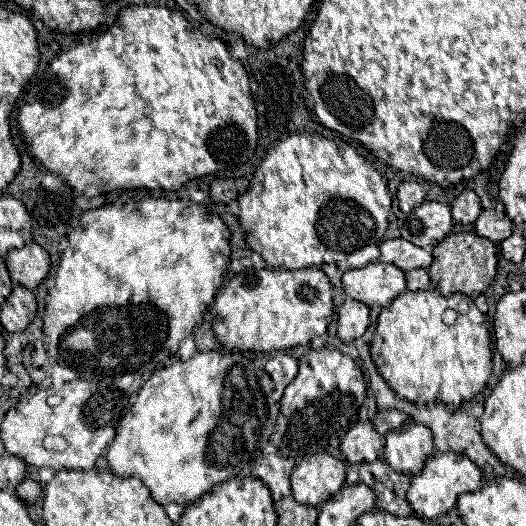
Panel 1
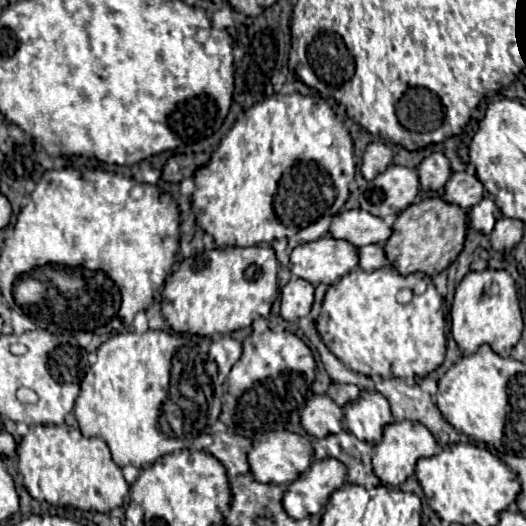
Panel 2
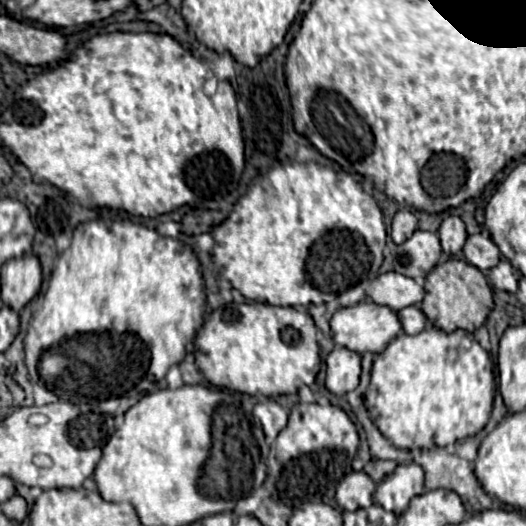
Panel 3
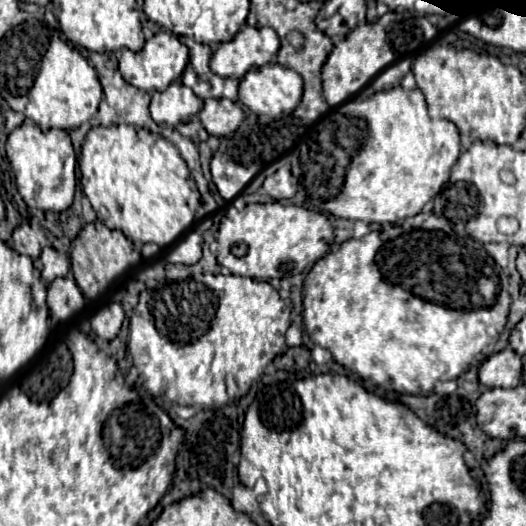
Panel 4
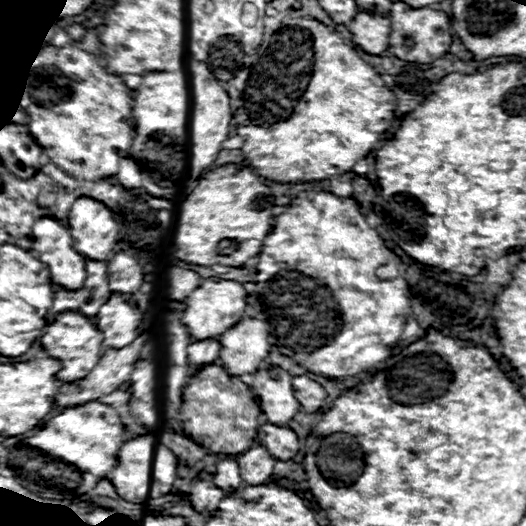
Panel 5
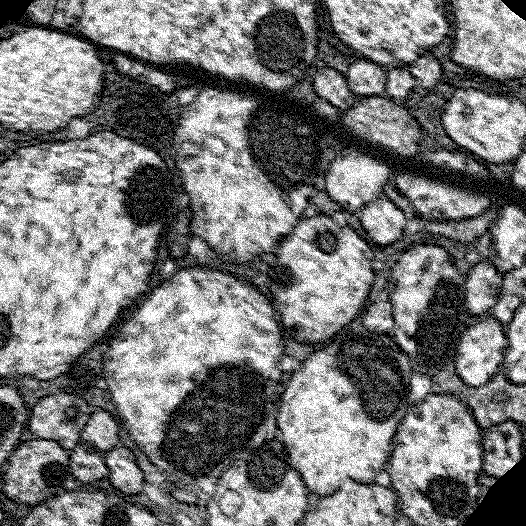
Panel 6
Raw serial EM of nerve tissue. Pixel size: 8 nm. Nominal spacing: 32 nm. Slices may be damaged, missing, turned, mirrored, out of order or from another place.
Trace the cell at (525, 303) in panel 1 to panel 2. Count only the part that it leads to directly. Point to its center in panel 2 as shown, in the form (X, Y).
(483, 311)

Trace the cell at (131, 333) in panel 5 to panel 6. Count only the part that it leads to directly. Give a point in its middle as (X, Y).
(510, 230)

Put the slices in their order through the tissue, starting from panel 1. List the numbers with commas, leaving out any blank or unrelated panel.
1, 2, 3, 4, 5, 6

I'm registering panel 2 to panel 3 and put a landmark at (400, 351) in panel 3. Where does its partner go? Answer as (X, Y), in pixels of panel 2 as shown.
(353, 284)

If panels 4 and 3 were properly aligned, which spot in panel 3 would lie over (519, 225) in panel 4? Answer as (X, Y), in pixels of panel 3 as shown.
(26, 423)

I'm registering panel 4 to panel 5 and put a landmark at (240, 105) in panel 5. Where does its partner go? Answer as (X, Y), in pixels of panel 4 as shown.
(406, 229)

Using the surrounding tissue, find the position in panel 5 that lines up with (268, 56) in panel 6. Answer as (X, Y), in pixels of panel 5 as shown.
(345, 442)

